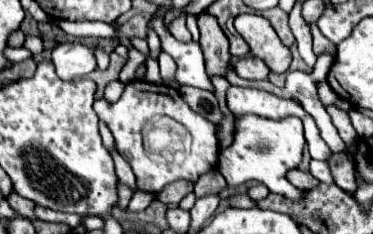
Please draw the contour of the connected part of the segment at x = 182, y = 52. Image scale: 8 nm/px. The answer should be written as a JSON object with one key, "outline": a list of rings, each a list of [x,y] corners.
{"outline":[[[157,16],[153,20],[153,28],[161,38],[161,48],[163,52],[167,52],[169,56],[175,58],[177,62],[177,80],[181,84],[189,84],[189,86],[199,86],[203,90],[213,92],[211,80],[203,68],[203,54],[199,48],[199,42],[177,42],[165,28],[163,28],[163,16]]]}

